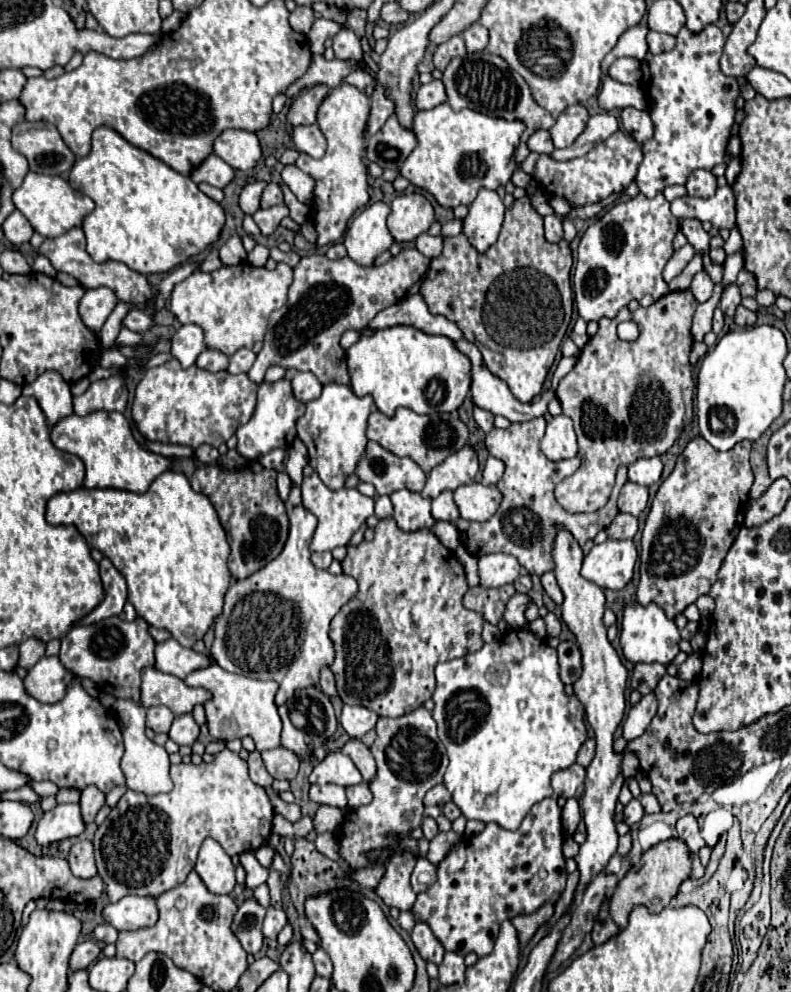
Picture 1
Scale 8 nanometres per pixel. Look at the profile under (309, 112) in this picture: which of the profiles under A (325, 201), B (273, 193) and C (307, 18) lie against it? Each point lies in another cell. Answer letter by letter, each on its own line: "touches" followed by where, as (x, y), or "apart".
A: touches (319, 104)
B: apart
C: apart

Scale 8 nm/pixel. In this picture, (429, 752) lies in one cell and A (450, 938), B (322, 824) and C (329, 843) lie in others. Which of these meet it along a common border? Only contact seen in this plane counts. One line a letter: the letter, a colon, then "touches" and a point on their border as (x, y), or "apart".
A: touches (414, 902)
B: touches (340, 824)
C: touches (338, 846)

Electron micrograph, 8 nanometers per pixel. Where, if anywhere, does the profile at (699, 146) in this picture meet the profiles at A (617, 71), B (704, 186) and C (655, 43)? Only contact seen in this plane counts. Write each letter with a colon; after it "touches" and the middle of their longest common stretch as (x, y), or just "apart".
A: touches (641, 74)
B: touches (695, 170)
C: touches (666, 51)

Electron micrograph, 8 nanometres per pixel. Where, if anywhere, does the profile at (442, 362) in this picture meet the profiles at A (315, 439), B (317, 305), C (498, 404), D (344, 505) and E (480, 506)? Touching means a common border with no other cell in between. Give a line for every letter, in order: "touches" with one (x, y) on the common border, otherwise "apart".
A: touches (362, 396)
B: touches (346, 367)
C: touches (470, 364)
D: apart
E: apart

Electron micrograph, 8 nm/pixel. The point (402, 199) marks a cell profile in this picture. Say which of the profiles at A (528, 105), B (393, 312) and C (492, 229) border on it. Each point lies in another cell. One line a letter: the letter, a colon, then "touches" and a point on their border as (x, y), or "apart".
A: apart
B: apart
C: apart

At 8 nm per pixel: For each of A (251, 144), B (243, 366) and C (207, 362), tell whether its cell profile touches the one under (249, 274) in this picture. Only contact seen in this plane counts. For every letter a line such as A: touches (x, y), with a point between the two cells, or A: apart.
A: apart
B: touches (240, 348)
C: touches (218, 350)

